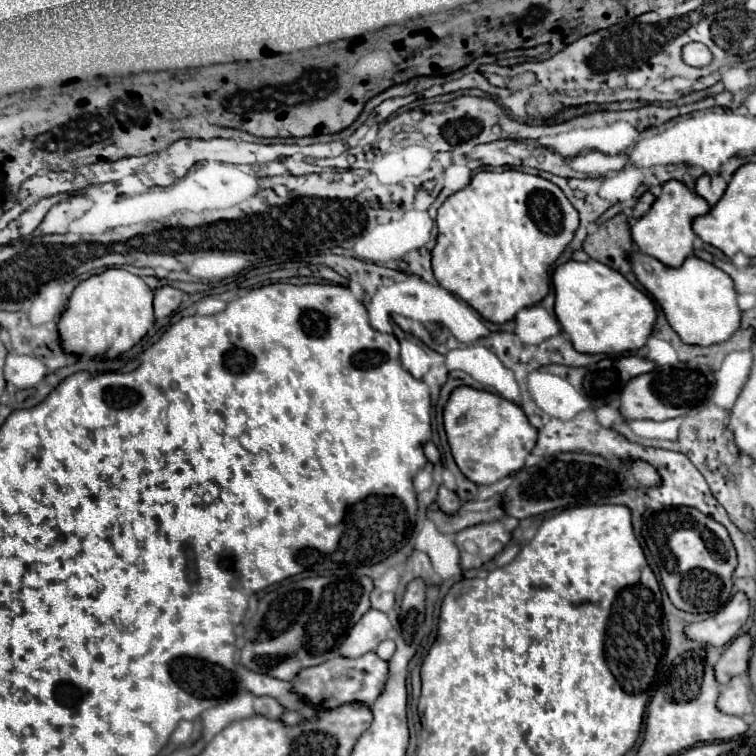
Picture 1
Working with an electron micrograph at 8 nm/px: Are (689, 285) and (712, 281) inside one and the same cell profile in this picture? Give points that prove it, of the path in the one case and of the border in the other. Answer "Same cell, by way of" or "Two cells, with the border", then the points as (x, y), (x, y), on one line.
Same cell, by way of (700, 282)

